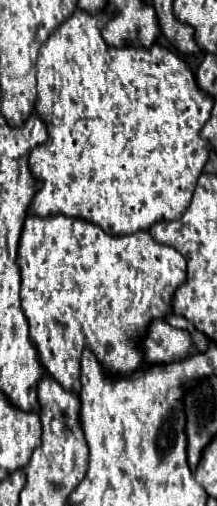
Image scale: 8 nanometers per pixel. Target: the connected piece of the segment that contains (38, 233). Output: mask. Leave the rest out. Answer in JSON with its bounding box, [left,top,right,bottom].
[17,215,185,391]

